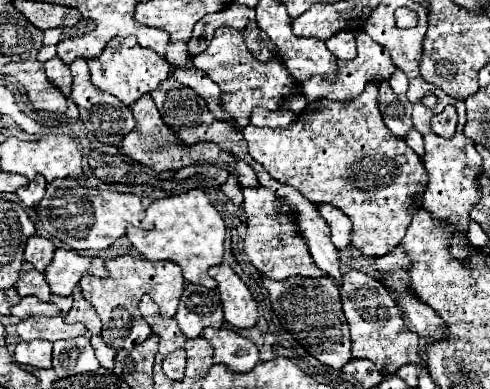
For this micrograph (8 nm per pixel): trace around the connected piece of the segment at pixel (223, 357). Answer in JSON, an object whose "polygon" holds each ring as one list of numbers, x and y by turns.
{"polygon":[[206,328,202,336,214,348,214,364,226,364,236,372,250,372,258,364,258,348,246,336,234,332,232,328]]}

